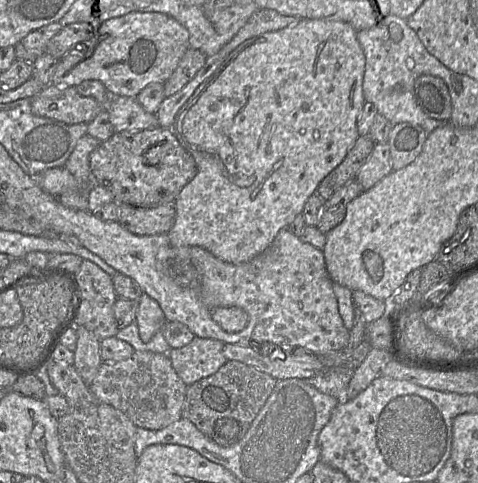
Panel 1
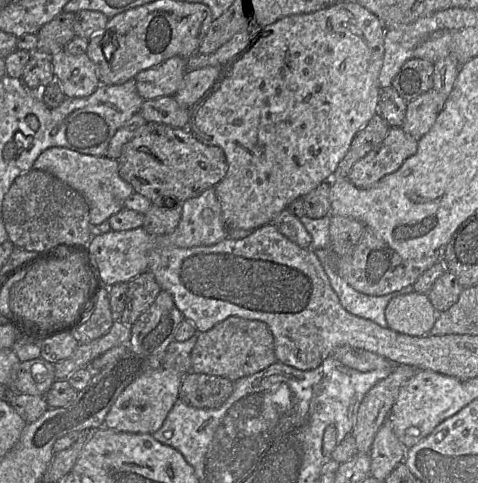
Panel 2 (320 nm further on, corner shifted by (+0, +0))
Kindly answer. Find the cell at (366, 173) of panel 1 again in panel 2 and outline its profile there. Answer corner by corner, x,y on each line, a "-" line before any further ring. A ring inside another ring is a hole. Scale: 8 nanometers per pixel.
431,88
407,103
402,129
419,140
429,132
438,115
436,92

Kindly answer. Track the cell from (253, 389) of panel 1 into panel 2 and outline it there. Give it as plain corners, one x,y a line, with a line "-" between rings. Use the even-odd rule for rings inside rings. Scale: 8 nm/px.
189,372
182,377
180,398
200,409
216,409
231,396
234,382
223,377

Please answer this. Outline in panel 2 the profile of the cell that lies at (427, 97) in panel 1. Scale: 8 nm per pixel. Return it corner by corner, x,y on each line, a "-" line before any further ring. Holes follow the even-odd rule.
412,58
401,67
392,86
405,101
410,102
433,87
433,77
434,64
431,61

